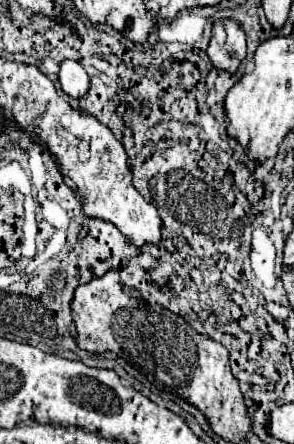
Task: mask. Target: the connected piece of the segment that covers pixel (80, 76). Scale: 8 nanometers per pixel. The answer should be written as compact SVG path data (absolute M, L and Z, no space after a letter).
M64 59L60 63L58 79L60 79L62 91L66 95L70 95L70 97L82 97L90 87L90 77L88 77L88 73L84 71L84 67L78 61Z

